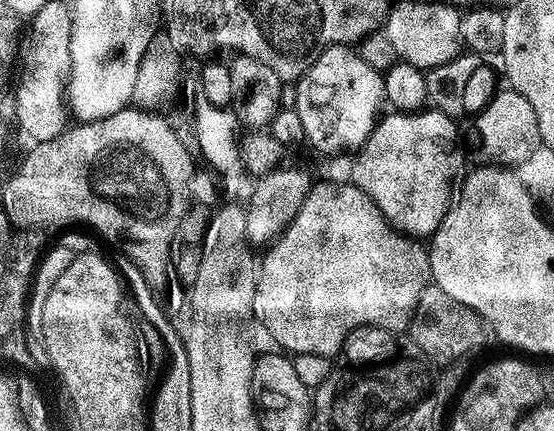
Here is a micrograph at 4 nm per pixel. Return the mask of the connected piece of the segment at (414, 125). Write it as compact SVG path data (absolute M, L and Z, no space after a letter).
M434 108L415 113L392 111L389 114L389 117L388 114L381 116L366 143L360 146L355 154L357 157L352 165L350 181L370 195L378 211L393 229L398 229L413 239L428 239L448 214L454 200L452 180L461 176L460 168L464 165L464 153L460 150L460 133L456 130L457 122Z

